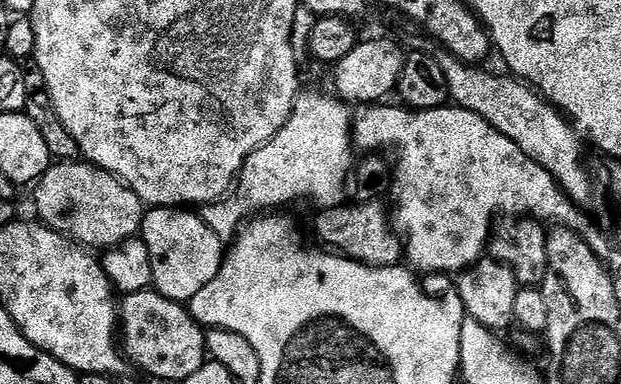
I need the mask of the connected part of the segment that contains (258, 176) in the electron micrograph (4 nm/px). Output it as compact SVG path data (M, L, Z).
M306 91L295 96L295 108L291 110L291 115L282 129L268 143L258 147L245 161L230 194L202 208L201 216L205 225L213 229L213 233L217 233L221 241L234 240L248 221L276 209L287 209L283 207L289 206L290 203L299 203L302 199L316 203L316 208L319 209L337 207L344 202L343 190L353 170L353 114L351 115L350 111L352 108L334 94L322 95L319 91Z

